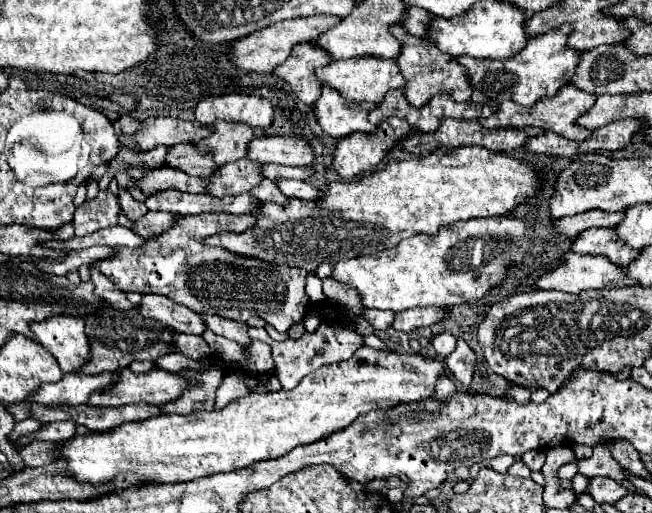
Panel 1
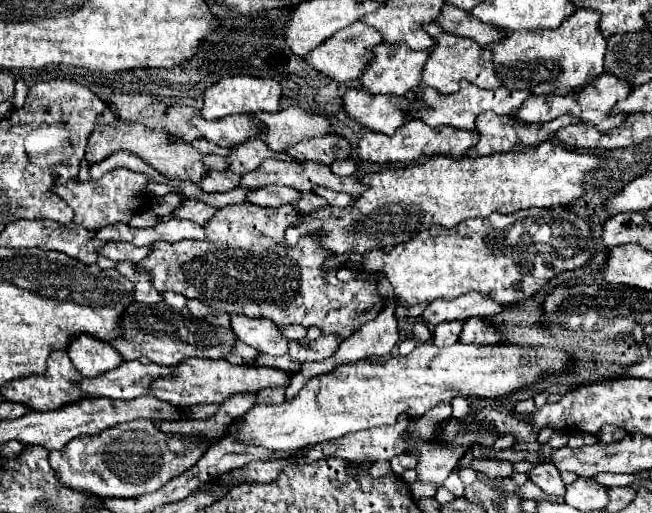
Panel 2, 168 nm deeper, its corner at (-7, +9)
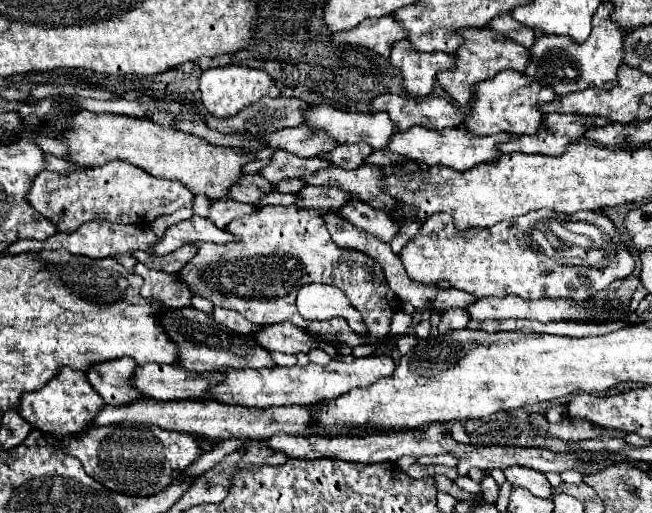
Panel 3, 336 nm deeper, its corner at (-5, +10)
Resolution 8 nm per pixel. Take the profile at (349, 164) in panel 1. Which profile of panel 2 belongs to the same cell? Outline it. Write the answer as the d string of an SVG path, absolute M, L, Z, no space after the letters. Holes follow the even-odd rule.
M411 120L407 122L407 126L403 126L403 130L397 130L393 136L387 134L379 134L379 132L369 132L365 134L359 142L357 142L357 156L359 160L367 160L367 162L415 162L421 156L449 156L453 160L461 160L467 156L467 150L475 148L475 144L479 142L479 134L477 132L467 132L467 130L451 130L451 128L431 128L427 126L423 120Z

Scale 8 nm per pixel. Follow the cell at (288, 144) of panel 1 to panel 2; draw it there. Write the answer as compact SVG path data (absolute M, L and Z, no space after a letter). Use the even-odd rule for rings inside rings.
M341 136L313 138L311 142L299 142L291 146L287 154L295 160L317 160L321 164L333 164L335 160L351 158L351 144Z

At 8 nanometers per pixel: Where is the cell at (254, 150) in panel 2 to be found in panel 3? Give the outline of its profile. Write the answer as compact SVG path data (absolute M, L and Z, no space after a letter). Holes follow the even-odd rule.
M275 151L269 159L269 165L265 169L259 171L259 175L265 175L267 181L275 183L279 179L287 179L287 177L303 177L309 173L315 173L317 169L325 169L329 167L327 161L319 159L319 157L309 157L309 159L301 159L289 151Z

